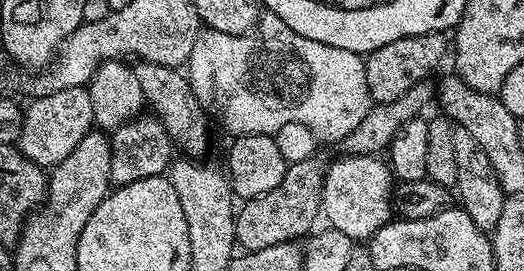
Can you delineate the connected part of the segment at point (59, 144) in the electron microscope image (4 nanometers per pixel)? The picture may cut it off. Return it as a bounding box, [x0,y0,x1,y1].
[16,85,94,167]

